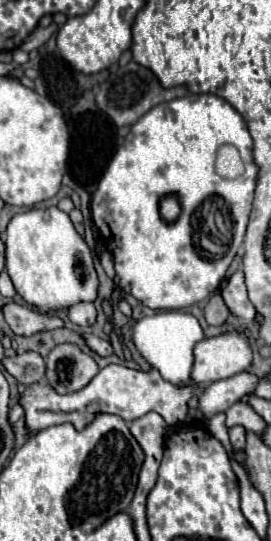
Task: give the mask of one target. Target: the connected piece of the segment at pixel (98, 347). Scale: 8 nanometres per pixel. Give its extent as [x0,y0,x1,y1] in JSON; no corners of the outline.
[82,333,112,357]

